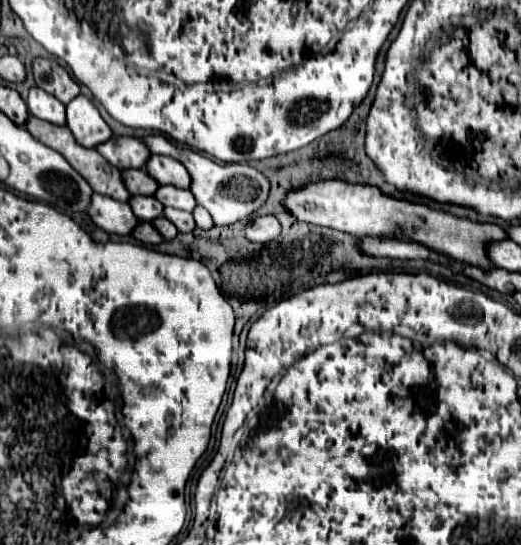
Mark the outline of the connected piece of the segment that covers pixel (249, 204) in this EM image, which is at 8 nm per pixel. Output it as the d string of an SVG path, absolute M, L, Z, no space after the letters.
M161 134L159 136L147 136L145 142L147 142L151 152L171 156L171 158L179 160L189 170L191 192L193 192L197 204L203 206L213 216L217 226L235 224L235 222L247 218L249 214L253 214L255 210L259 210L267 202L271 184L269 184L269 180L263 172L259 172L257 168L251 168L249 164L217 164L209 156L199 154L199 152L187 148L187 146L173 144Z

